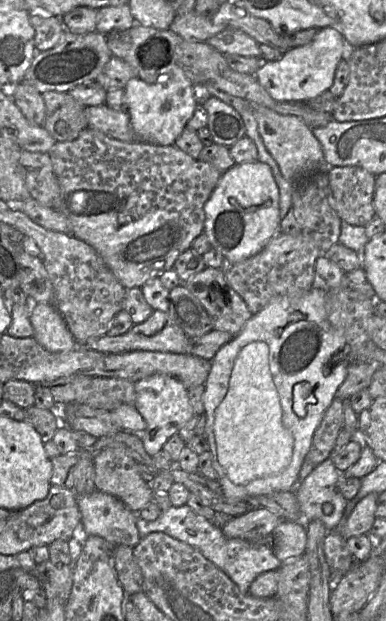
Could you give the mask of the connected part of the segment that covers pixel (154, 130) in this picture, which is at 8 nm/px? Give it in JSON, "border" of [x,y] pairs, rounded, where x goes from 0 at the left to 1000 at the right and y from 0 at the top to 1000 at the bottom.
{"border":[[[448,113],[417,121],[399,135],[345,124],[324,138],[324,153],[329,182],[355,224],[415,235],[453,230],[497,190],[513,167],[521,166],[513,140],[479,122],[474,113]]]}

